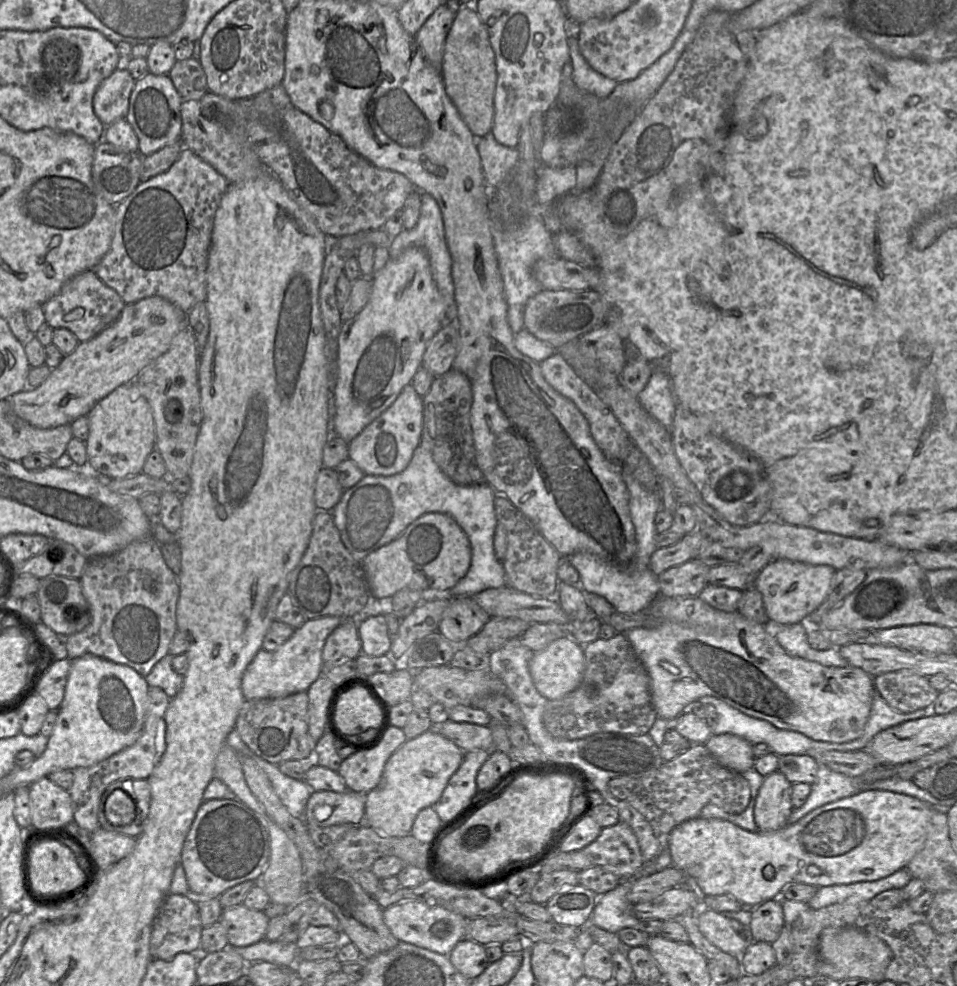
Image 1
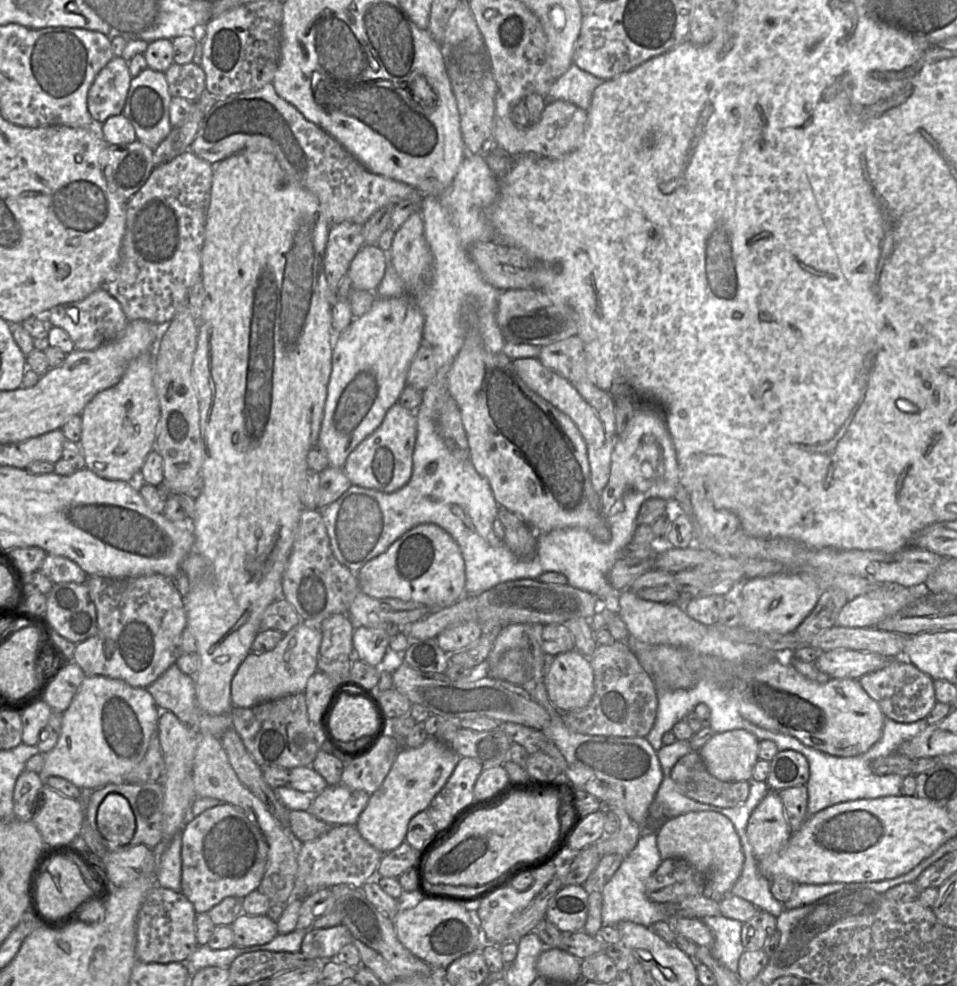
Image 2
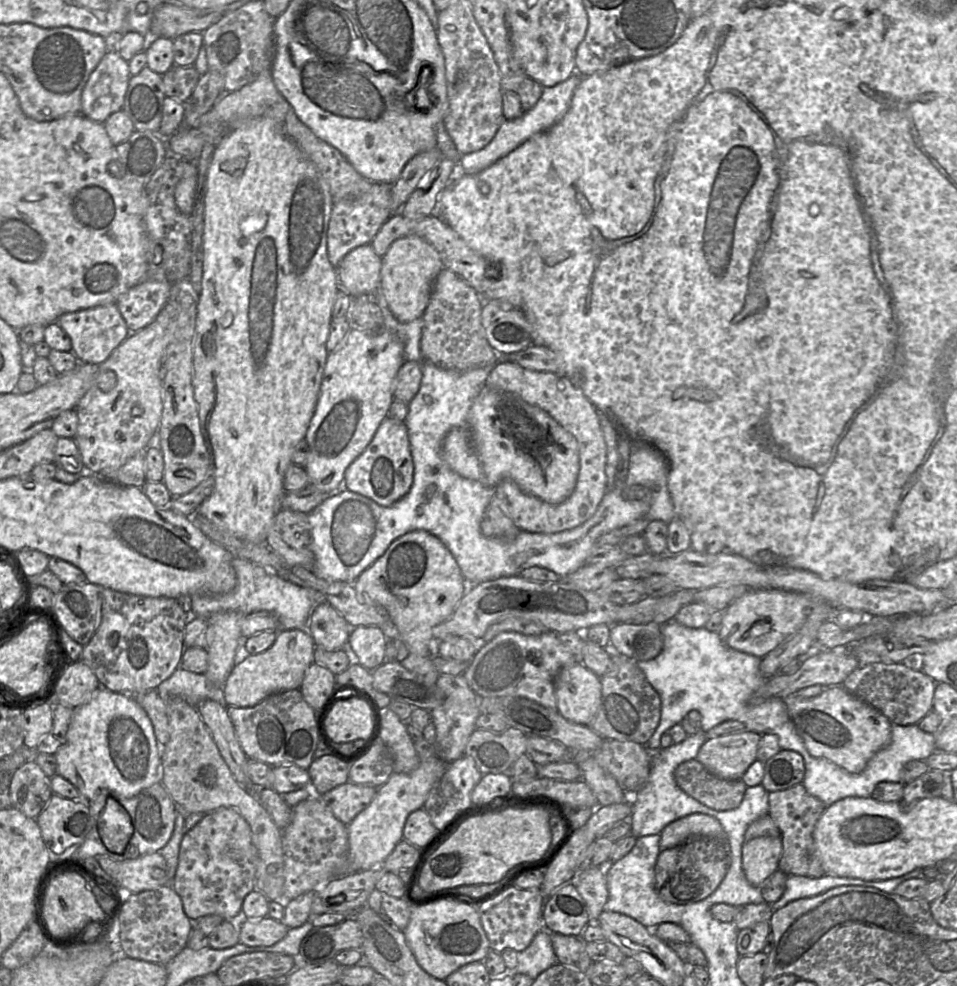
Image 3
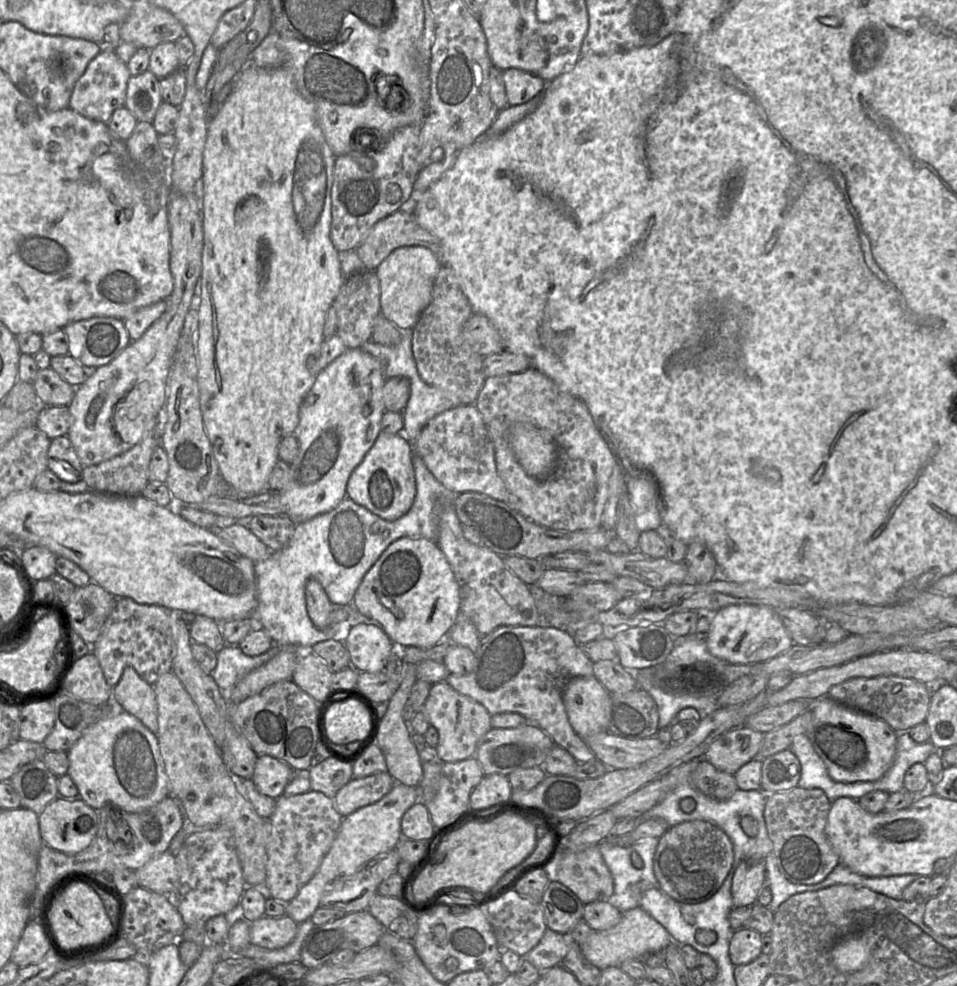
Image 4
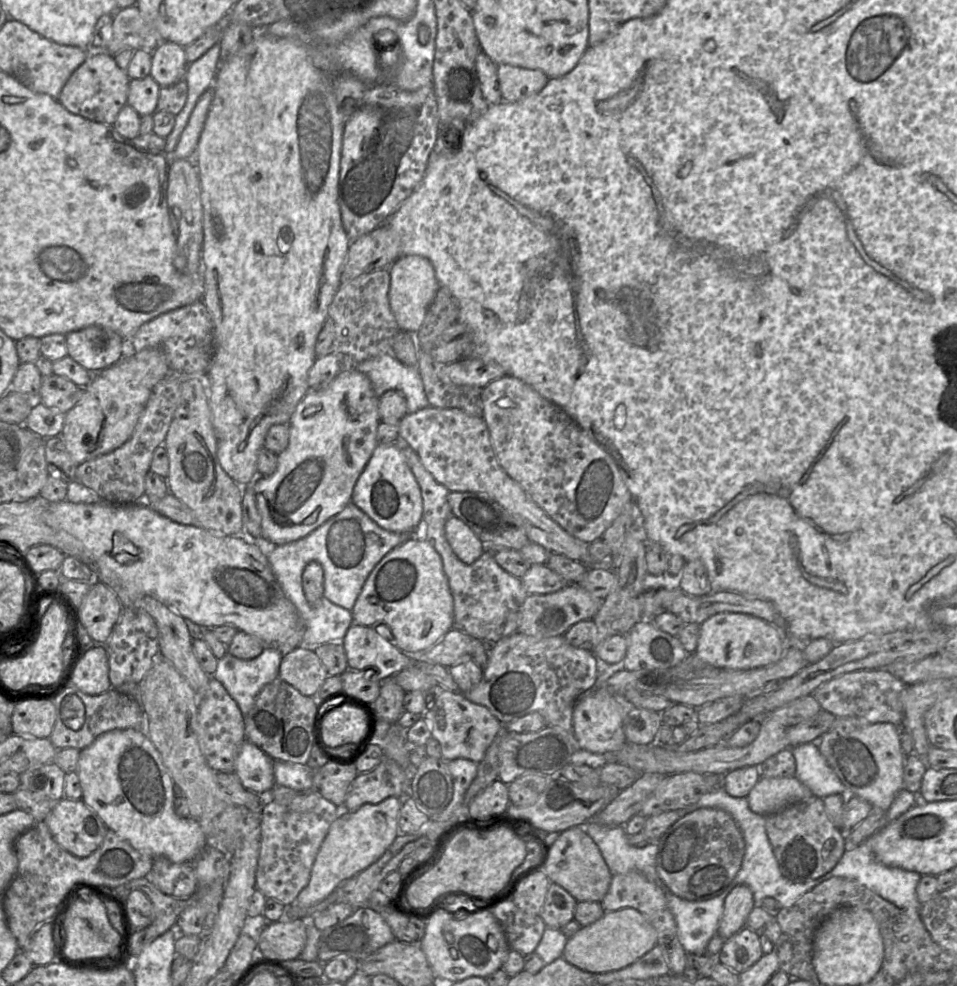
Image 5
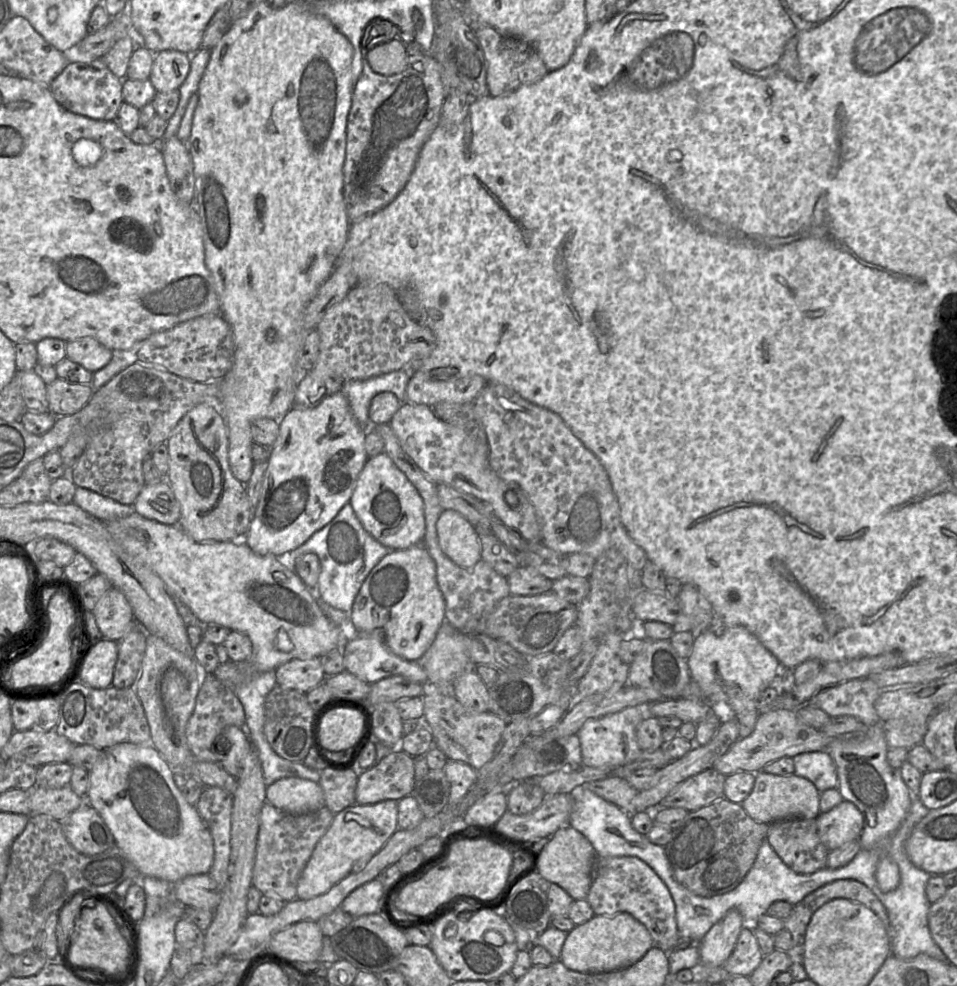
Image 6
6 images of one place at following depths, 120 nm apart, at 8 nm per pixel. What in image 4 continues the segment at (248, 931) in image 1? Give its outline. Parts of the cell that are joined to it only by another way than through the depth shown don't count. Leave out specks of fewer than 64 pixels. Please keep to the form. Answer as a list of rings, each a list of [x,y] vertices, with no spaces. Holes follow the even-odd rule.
[[[264,915],[250,925],[251,944],[268,950],[286,947],[295,939],[299,924],[285,915],[273,918]]]

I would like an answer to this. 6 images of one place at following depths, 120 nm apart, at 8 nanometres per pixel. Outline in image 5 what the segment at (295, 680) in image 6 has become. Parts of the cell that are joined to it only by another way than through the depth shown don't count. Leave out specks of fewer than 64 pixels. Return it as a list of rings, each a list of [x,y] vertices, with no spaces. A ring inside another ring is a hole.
[[[297,647],[283,653],[279,678],[302,695],[313,697],[327,677],[328,673],[314,649]]]

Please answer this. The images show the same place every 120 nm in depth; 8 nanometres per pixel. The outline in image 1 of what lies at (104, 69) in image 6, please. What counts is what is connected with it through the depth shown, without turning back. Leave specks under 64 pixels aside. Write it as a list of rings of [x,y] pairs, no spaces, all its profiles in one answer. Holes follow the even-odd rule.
[[[120,66],[98,86],[93,97],[93,109],[104,125],[125,119],[134,84],[129,71]]]

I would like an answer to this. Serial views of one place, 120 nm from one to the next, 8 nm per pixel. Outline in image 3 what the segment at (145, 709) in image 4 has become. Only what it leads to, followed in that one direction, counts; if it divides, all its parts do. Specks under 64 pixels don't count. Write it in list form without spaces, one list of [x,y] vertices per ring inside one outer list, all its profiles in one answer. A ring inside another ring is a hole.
[[[156,690],[133,695],[138,704],[145,710],[151,723],[156,740],[164,746],[169,740],[169,726],[165,700],[161,699]]]

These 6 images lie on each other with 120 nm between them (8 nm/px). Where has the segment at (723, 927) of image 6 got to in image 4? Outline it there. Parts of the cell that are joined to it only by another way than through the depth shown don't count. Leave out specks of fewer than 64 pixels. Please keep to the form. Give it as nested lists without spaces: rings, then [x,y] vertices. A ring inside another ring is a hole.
[[[761,859],[740,862],[732,881],[731,894],[735,907],[752,906],[766,885],[766,866]]]

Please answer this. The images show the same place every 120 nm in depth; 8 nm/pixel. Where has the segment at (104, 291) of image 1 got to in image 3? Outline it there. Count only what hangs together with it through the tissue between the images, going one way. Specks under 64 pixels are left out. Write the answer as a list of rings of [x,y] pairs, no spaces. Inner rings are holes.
[[[115,303],[67,312],[60,315],[55,322],[68,335],[71,351],[81,363],[100,364],[130,333]]]

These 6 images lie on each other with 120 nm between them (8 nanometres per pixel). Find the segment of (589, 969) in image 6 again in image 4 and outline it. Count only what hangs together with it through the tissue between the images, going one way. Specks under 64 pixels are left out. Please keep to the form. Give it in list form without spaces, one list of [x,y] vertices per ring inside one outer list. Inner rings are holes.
[[[640,907],[622,912],[621,920],[614,927],[593,931],[589,937],[579,944],[584,957],[600,970],[619,966],[626,960],[643,959],[646,955],[656,951],[663,951],[672,938],[668,931],[650,914]]]

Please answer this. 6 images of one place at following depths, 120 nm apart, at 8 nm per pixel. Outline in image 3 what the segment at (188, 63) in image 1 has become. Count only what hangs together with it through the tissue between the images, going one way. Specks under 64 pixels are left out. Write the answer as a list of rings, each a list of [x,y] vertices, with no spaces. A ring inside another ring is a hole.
[[[194,65],[190,67],[174,66],[162,75],[166,97],[185,103],[191,97],[201,75]]]

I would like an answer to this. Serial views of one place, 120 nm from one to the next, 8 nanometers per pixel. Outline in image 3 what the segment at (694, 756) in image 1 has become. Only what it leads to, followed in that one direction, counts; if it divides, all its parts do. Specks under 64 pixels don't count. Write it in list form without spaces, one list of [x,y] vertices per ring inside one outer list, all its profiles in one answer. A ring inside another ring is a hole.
[[[697,759],[679,764],[674,779],[686,794],[717,811],[737,808],[747,789],[741,779],[724,780],[714,776]]]

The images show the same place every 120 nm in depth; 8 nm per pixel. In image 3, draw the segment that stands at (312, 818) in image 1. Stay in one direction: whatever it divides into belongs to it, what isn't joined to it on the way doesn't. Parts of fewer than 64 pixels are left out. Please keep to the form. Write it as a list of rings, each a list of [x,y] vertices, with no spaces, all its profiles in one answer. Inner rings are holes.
[[[346,782],[323,795],[316,795],[343,824],[348,825],[376,795],[378,788]]]

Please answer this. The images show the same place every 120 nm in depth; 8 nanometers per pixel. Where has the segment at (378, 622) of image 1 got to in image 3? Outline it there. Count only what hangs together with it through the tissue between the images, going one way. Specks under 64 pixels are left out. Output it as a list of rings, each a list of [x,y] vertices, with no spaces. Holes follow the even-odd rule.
[[[361,625],[351,628],[347,649],[354,662],[374,671],[385,662],[386,645],[386,631],[379,627]]]

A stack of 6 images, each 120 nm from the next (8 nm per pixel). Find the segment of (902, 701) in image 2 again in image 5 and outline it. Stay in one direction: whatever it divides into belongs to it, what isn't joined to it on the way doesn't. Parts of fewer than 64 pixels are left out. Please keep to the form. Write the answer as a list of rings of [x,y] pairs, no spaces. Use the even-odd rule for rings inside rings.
[[[885,669],[859,670],[841,674],[821,684],[813,696],[824,711],[839,717],[856,717],[870,723],[901,726],[904,712],[899,695],[906,685]]]

